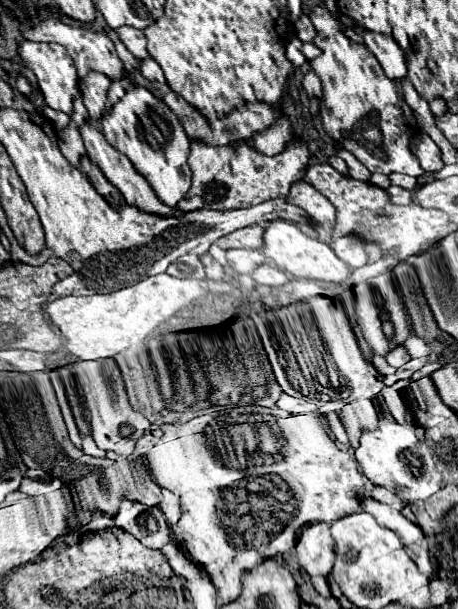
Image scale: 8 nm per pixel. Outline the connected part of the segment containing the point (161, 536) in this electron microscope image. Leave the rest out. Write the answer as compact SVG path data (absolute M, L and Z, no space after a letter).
M121 501L119 513L113 517L115 527L137 537L145 547L161 549L171 541L171 529L159 507L147 507L137 501Z

